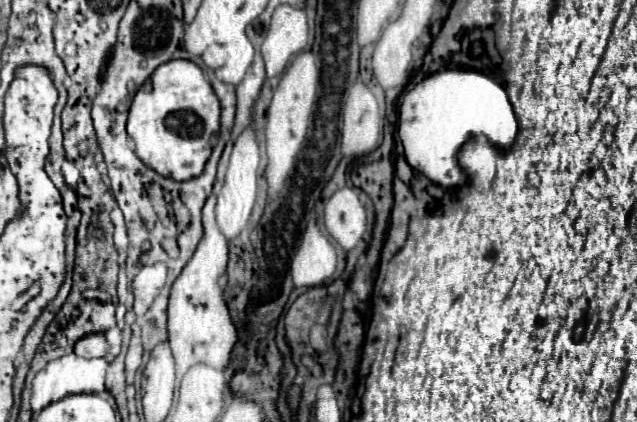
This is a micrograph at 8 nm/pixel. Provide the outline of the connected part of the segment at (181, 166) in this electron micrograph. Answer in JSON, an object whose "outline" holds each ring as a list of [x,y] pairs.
{"outline":[[[170,60],[150,76],[152,88],[144,84],[130,106],[128,136],[136,144],[138,158],[162,176],[190,180],[200,176],[212,154],[212,136],[220,130],[220,102],[198,64]]]}

